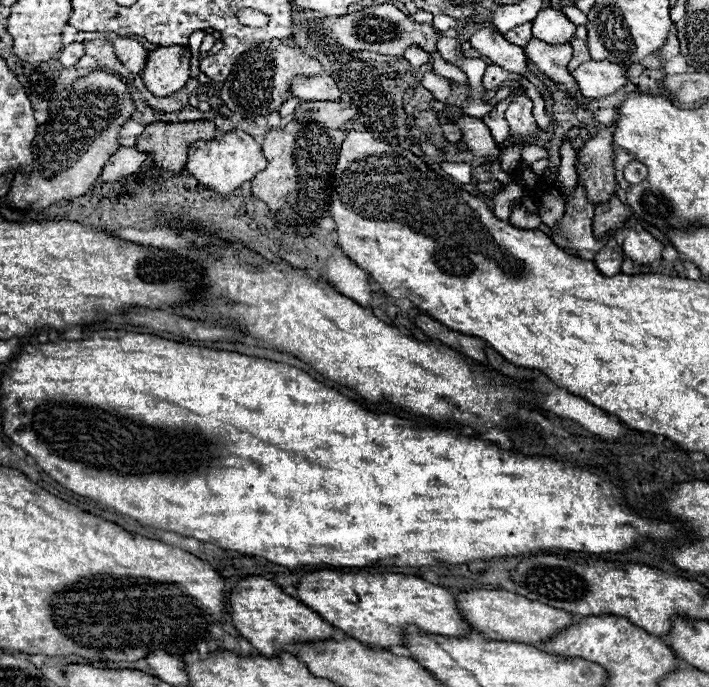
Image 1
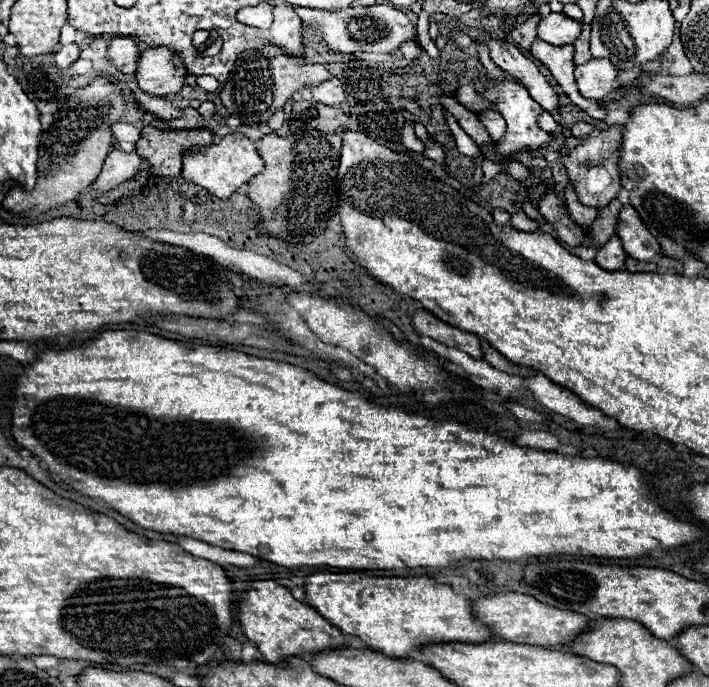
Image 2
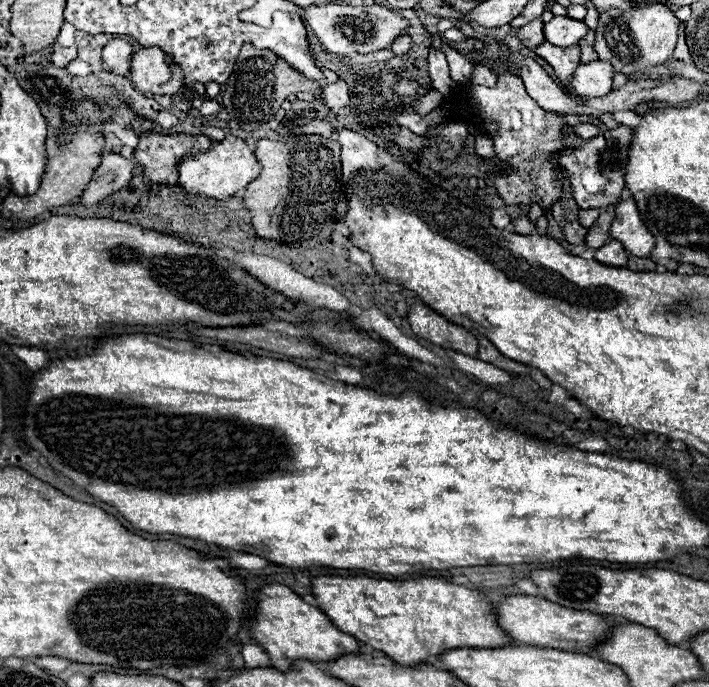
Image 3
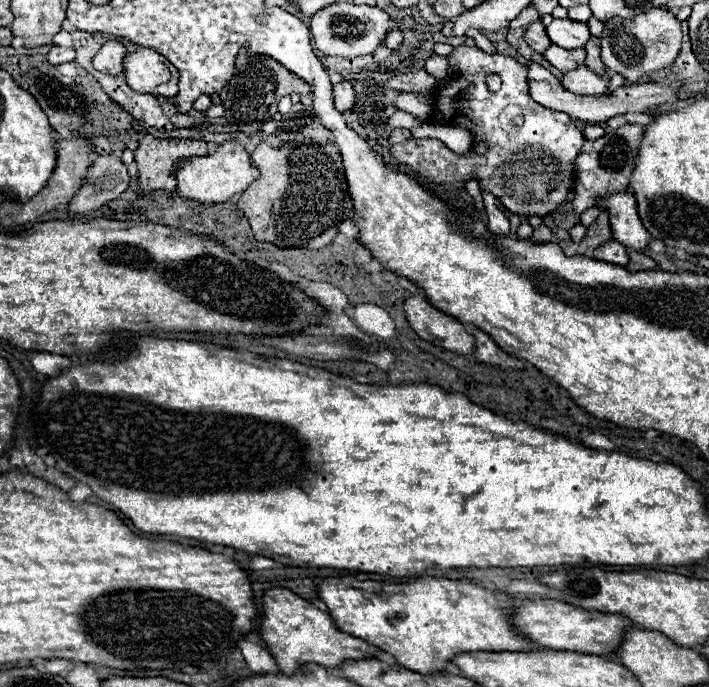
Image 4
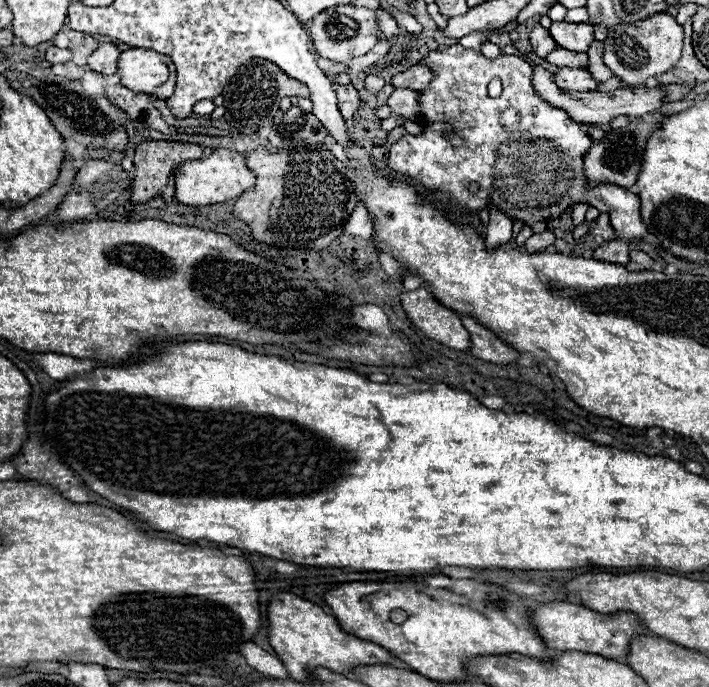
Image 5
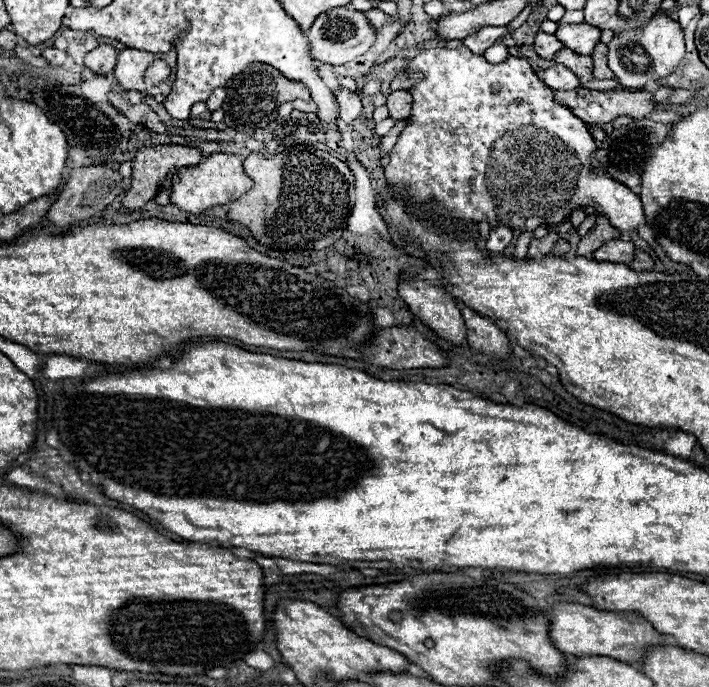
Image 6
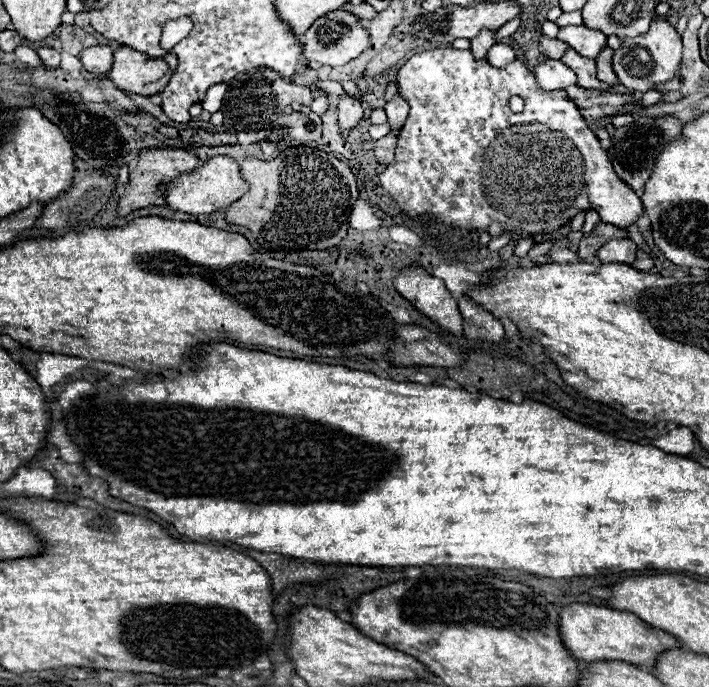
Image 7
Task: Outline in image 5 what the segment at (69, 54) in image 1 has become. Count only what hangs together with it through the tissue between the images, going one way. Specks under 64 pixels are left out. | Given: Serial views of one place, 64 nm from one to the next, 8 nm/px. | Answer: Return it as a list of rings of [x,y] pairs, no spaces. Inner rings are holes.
[[[50,46],[46,50],[46,60],[50,64],[64,64],[68,60],[72,60],[72,52],[70,50],[62,50],[62,48],[56,48],[56,46]]]

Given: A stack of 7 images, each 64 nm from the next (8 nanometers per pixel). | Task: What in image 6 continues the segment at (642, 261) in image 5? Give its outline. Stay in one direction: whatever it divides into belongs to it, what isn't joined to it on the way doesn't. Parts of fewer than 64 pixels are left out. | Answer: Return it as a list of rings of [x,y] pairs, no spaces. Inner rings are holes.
[[[636,250],[634,252],[634,260],[628,264],[632,270],[654,270],[654,260],[642,252],[642,250]]]

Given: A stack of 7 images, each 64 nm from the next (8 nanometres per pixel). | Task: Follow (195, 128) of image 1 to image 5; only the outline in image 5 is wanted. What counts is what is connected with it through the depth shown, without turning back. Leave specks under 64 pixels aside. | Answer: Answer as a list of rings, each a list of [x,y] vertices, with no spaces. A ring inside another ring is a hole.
[[[146,140],[136,146],[134,154],[134,168],[136,168],[136,178],[134,178],[134,188],[132,188],[132,202],[144,202],[150,200],[156,194],[162,194],[164,198],[174,198],[174,170],[184,162],[184,160],[196,160],[204,156],[204,148],[198,144],[190,142],[166,142],[166,140]]]

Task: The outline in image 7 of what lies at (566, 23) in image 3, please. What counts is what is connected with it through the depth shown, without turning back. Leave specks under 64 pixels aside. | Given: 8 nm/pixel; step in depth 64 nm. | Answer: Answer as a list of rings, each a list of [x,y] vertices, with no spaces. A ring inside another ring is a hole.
[[[564,26],[558,32],[558,40],[566,42],[580,56],[596,58],[598,52],[606,46],[606,36],[600,30],[592,30],[588,26]]]

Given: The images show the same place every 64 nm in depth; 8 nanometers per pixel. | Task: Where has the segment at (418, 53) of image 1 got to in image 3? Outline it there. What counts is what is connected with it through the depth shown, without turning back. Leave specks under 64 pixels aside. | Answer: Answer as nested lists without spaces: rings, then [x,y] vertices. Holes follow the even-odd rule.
[[[400,36],[400,38],[394,40],[394,44],[392,44],[390,50],[392,50],[394,54],[398,54],[398,56],[404,56],[404,54],[410,52],[410,48],[412,48],[412,40],[410,40],[410,36]]]

